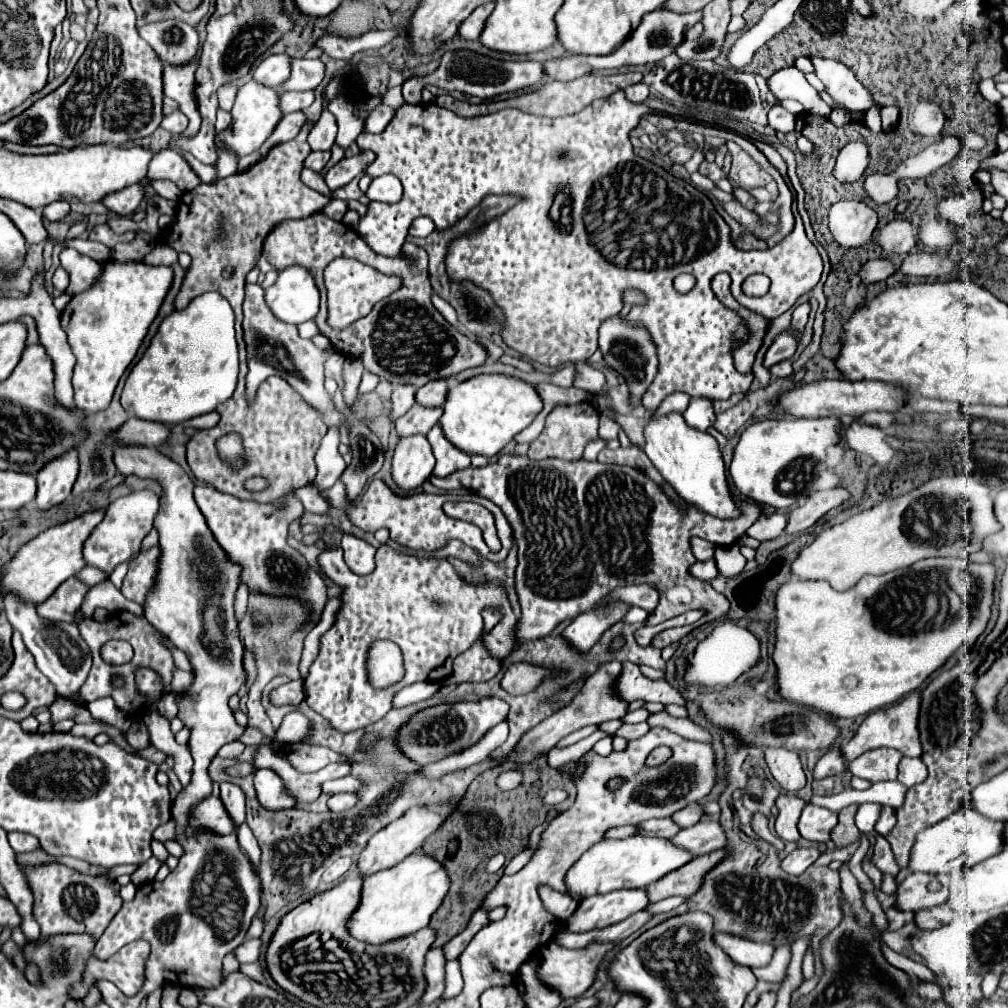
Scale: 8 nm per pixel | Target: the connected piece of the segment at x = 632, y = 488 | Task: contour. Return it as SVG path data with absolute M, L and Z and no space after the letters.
M501 454L497 462L487 464L483 468L471 466L465 470L457 470L445 478L429 476L429 482L437 488L465 488L481 494L483 498L489 498L503 510L507 522L511 524L513 536L519 546L519 566L515 574L517 594L523 612L517 628L519 644L531 638L551 634L561 622L571 622L581 612L589 612L593 608L593 602L601 602L613 588L627 584L647 582L661 592L659 606L647 618L649 626L665 622L687 610L705 610L707 622L725 616L729 612L729 600L723 594L715 592L709 582L697 580L689 574L689 566L695 564L689 540L695 535L705 538L715 546L735 544L763 512L763 508L755 502L741 500L735 494L733 502L741 512L735 520L709 516L693 504L677 508L677 504L663 492L663 488L655 484L649 476L645 476L641 470L587 460L531 460L527 456Z

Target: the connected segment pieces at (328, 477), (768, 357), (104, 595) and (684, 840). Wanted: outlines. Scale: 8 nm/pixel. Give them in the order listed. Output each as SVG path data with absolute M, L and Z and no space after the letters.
M333 426L333 428L329 428L327 436L321 440L321 446L315 456L319 472L317 472L317 480L313 484L319 490L331 488L347 466L337 448L339 448L339 426Z
M789 332L781 334L779 338L775 338L775 342L771 344L771 348L765 354L765 362L763 362L765 368L771 368L777 362L783 362L783 360L793 358L795 350L797 350L797 340Z
M103 580L101 584L93 586L89 596L85 598L85 604L83 604L83 618L91 618L95 608L105 608L107 612L115 612L115 610L131 610L133 614L137 616L143 616L144 610L139 604L133 604L133 602L127 602L121 592L109 582L109 580Z
M705 820L697 826L683 828L673 840L677 840L683 848L689 848L689 852L697 852L697 856L725 848L727 844L725 830L717 820Z

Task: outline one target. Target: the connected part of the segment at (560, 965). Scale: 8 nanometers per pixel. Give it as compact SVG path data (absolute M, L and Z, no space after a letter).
M549 942L543 950L541 950L541 966L539 966L539 976L549 982L553 988L557 988L563 998L577 998L581 996L583 992L587 992L591 988L591 984L595 982L595 976L599 972L599 966L603 962L603 958L607 956L609 950L613 950L613 942L593 942L585 948L579 948L579 950L567 950L555 942Z

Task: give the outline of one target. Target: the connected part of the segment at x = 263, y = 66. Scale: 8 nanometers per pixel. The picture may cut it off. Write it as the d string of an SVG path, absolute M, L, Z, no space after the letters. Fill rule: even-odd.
M287 54L267 56L267 58L263 58L255 66L253 80L261 82L265 86L277 88L277 86L281 86L289 78L289 74L291 74L291 62L293 62L293 58L287 56Z

